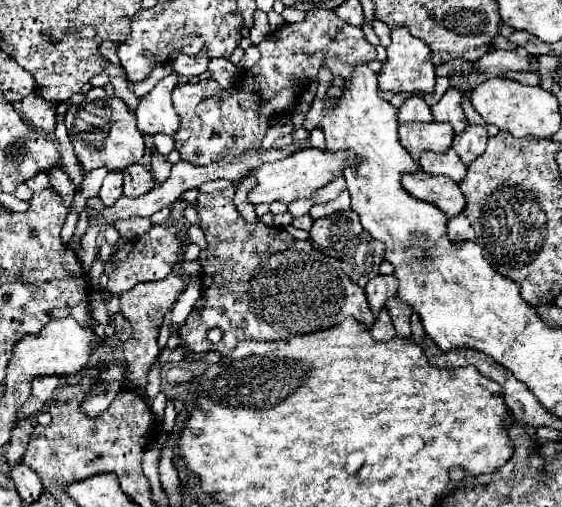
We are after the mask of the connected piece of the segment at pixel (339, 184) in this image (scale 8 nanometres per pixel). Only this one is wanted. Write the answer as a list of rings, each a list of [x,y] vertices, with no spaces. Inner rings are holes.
[[[339,177],[339,179],[331,181],[329,185],[325,185],[323,189],[315,191],[313,197],[311,197],[311,201],[313,201],[313,203],[327,203],[327,201],[333,201],[333,199],[335,199],[341,191],[345,191],[345,189],[347,189],[347,185],[345,185],[343,177]]]

